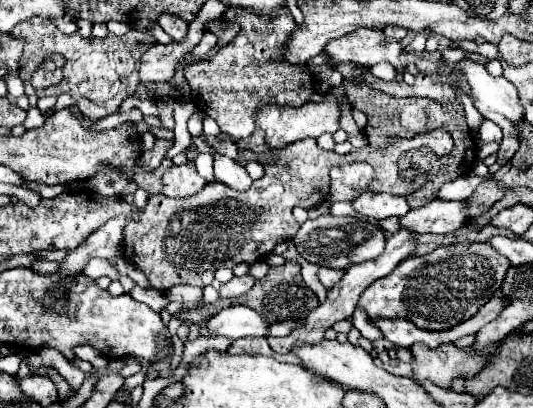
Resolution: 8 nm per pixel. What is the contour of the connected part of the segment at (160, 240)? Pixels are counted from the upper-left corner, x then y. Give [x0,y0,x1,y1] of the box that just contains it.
[123,129,453,291]

